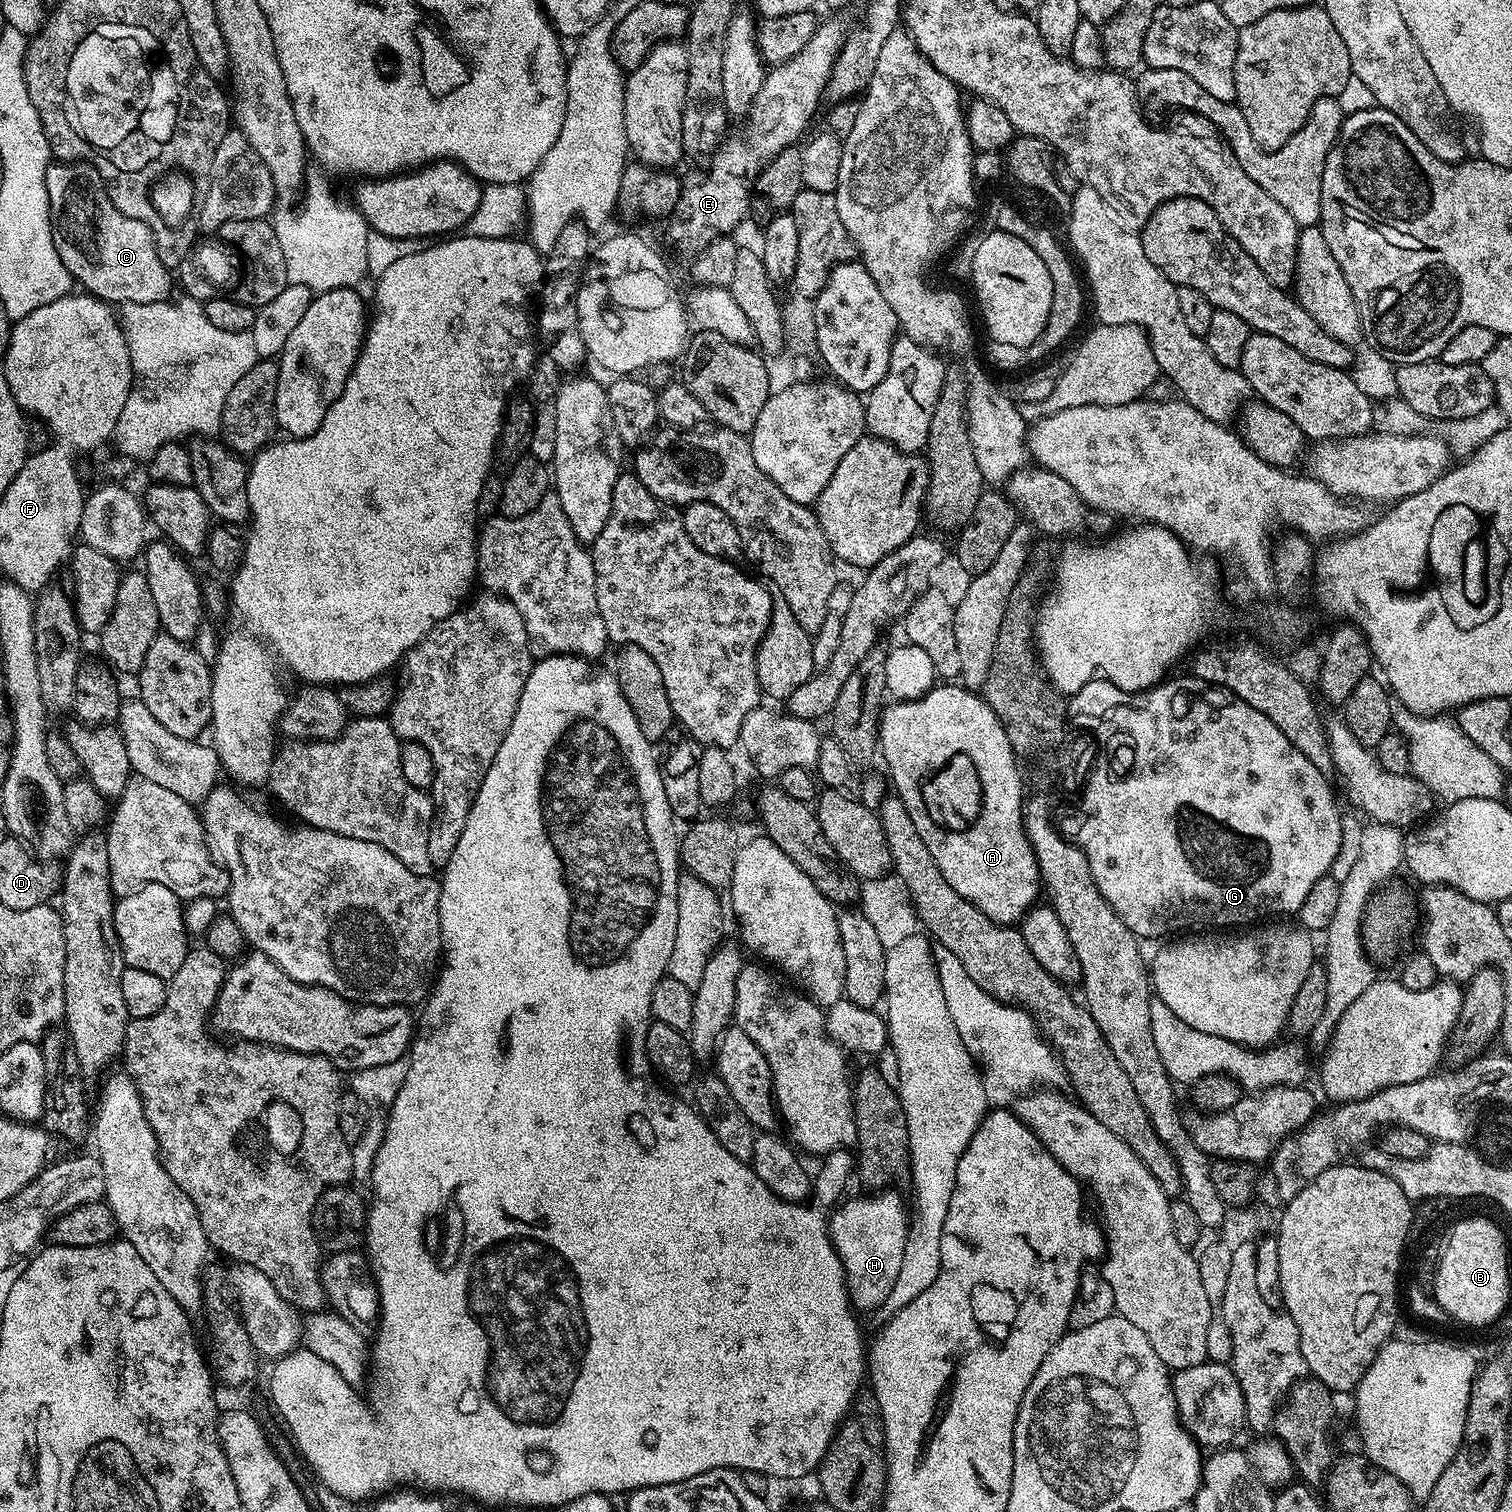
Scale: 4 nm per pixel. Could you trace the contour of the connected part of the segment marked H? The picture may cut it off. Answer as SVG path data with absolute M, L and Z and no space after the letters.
M876 1190L868 1195L872 1196L845 1199L839 1205L841 1208L828 1217L828 1236L840 1256L848 1279L848 1295L852 1297L852 1307L856 1310L879 1309L886 1302L890 1290L894 1290L910 1223L910 1212L905 1201L903 1204L892 1190Z

